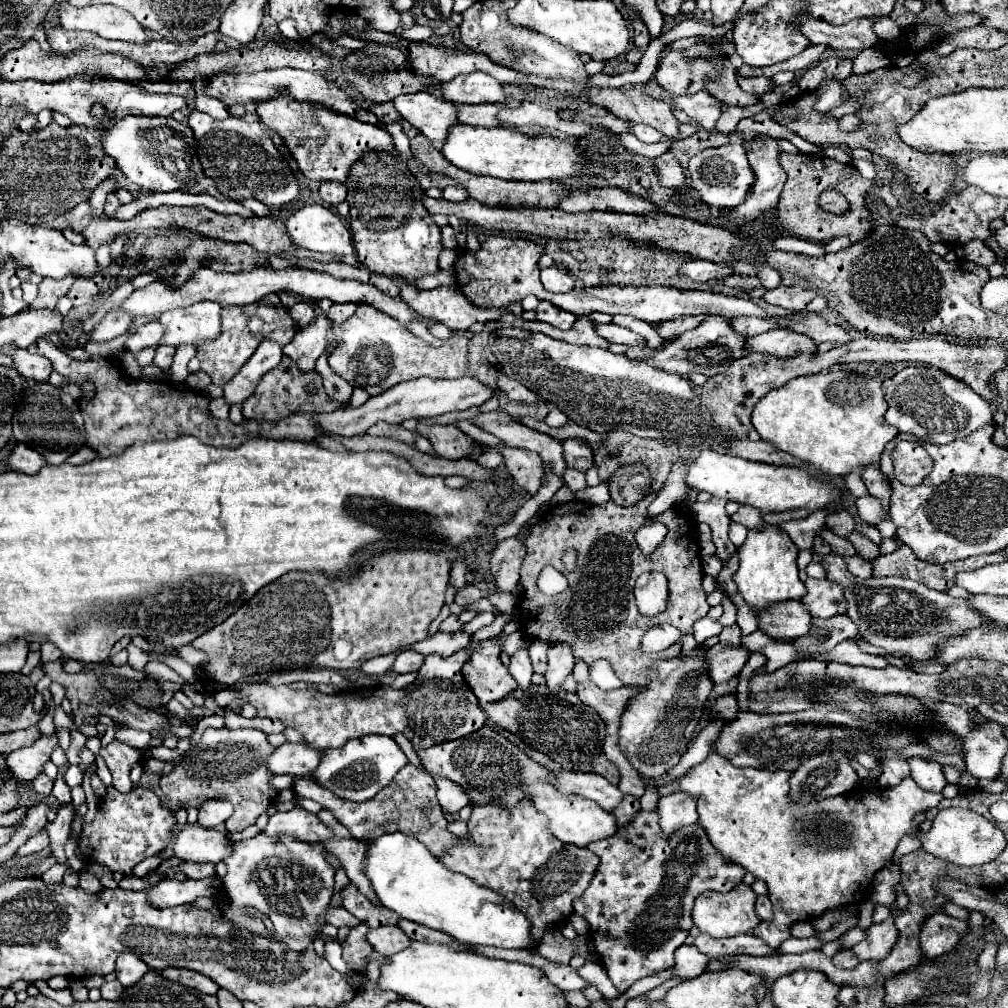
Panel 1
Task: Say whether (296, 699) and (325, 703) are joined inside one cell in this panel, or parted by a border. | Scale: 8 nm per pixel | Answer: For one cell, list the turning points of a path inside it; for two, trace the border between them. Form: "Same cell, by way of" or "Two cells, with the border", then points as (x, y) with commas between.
Same cell, by way of (310, 701)

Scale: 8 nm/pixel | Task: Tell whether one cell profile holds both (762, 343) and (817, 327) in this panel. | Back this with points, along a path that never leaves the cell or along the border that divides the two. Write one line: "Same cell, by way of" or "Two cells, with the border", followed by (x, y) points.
Two cells, with the border (780, 326), (809, 336), (817, 345)

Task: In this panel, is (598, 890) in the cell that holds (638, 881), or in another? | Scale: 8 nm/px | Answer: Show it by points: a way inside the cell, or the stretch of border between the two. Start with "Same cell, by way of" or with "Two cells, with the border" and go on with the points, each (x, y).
Same cell, by way of (630, 882), (624, 890), (609, 892)

